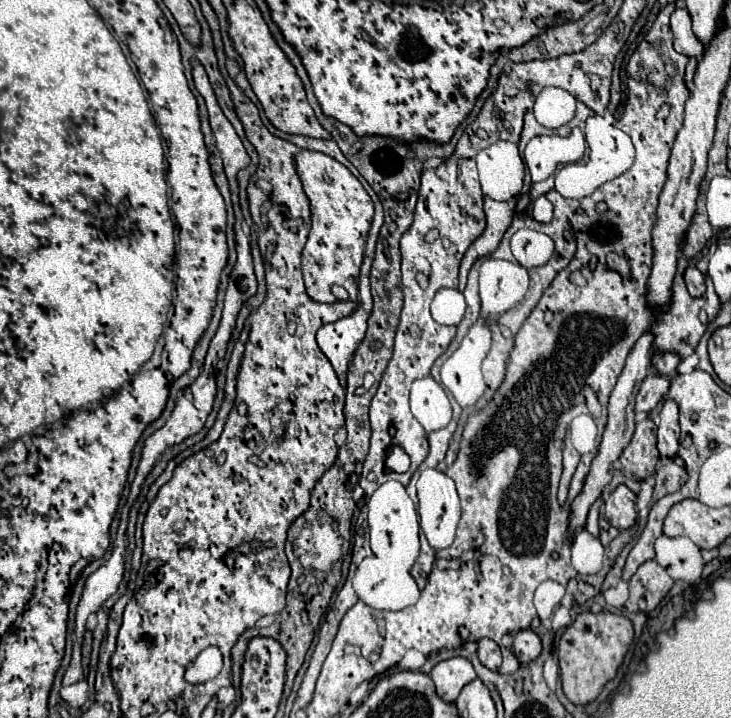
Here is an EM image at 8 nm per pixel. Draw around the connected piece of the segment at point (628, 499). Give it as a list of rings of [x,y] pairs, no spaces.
[[[620,484],[604,502],[604,518],[618,530],[626,530],[636,522],[636,494]]]

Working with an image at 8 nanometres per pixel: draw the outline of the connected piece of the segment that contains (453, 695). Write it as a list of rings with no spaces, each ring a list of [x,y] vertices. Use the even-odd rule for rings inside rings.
[[[454,656],[448,660],[438,662],[432,672],[430,678],[436,684],[436,692],[438,696],[442,696],[442,700],[450,700],[454,702],[458,698],[458,692],[476,678],[476,672],[470,664],[470,660],[462,658],[462,656]]]

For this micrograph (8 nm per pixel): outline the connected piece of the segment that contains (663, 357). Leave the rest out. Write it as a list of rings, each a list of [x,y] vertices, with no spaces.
[[[656,352],[654,354],[654,368],[662,376],[674,374],[674,370],[676,370],[678,364],[680,364],[680,358],[674,352]]]

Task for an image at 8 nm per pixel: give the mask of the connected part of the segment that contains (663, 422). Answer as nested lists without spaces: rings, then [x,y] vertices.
[[[664,400],[660,410],[660,424],[658,424],[658,450],[660,456],[674,458],[680,448],[680,426],[678,426],[678,404],[674,400]]]

